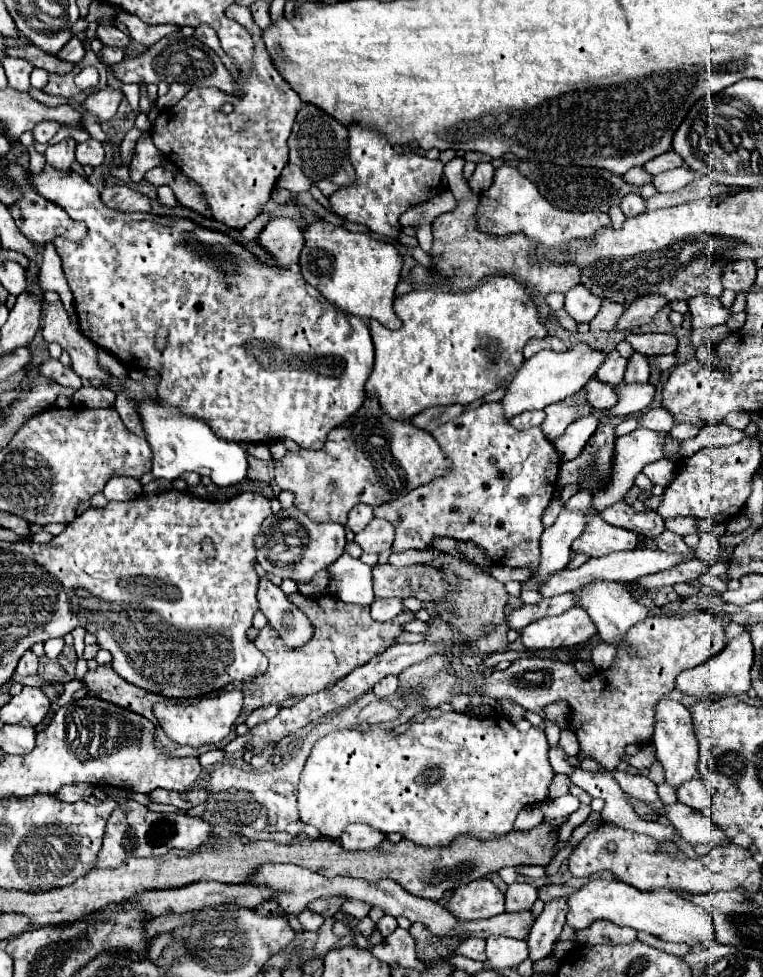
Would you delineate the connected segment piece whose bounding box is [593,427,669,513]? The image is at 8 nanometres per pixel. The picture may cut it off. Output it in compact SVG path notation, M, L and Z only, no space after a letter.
M639 427L617 439L615 477L611 477L611 483L605 493L595 493L593 513L605 509L607 505L611 505L611 501L619 501L619 497L625 497L625 493L633 487L633 479L637 477L637 473L645 465L665 457L663 445L667 437L667 433Z

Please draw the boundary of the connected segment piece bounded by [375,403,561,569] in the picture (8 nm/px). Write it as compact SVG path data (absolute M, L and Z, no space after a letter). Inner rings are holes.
M487 403L477 409L467 409L457 419L443 423L433 431L433 437L449 461L449 471L443 477L437 477L425 485L419 485L407 495L397 497L395 501L375 507L375 517L391 521L395 527L393 551L427 549L431 547L433 537L451 537L457 541L473 541L491 557L495 565L537 569L539 537L543 533L541 515L551 503L561 467L561 455L545 437L541 427L517 431L503 421L503 409L499 409L499 403Z

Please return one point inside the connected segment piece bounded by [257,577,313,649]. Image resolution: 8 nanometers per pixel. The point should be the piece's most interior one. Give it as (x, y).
(294, 628)

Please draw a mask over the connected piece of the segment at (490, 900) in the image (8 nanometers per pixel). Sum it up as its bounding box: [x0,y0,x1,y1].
[447,879,505,919]

